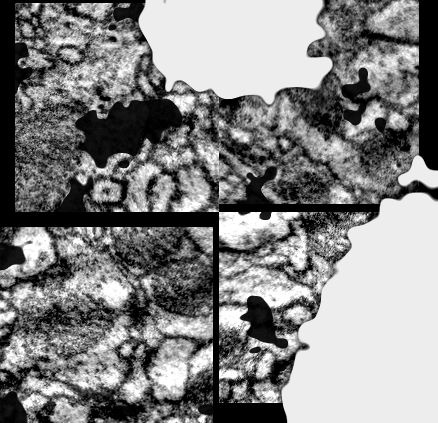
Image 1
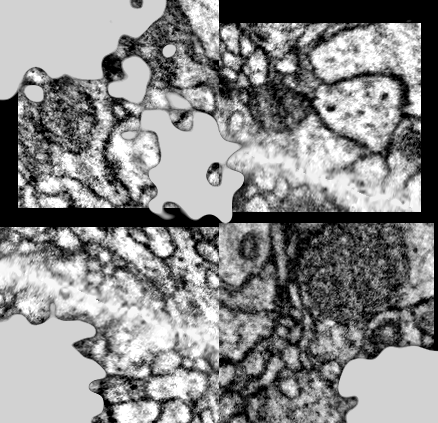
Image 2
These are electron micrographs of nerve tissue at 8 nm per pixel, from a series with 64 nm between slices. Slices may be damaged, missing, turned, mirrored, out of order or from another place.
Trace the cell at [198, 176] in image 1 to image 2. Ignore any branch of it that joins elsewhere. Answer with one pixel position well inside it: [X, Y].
[177, 416]

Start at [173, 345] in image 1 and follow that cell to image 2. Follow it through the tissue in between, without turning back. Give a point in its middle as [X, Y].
[136, 153]

